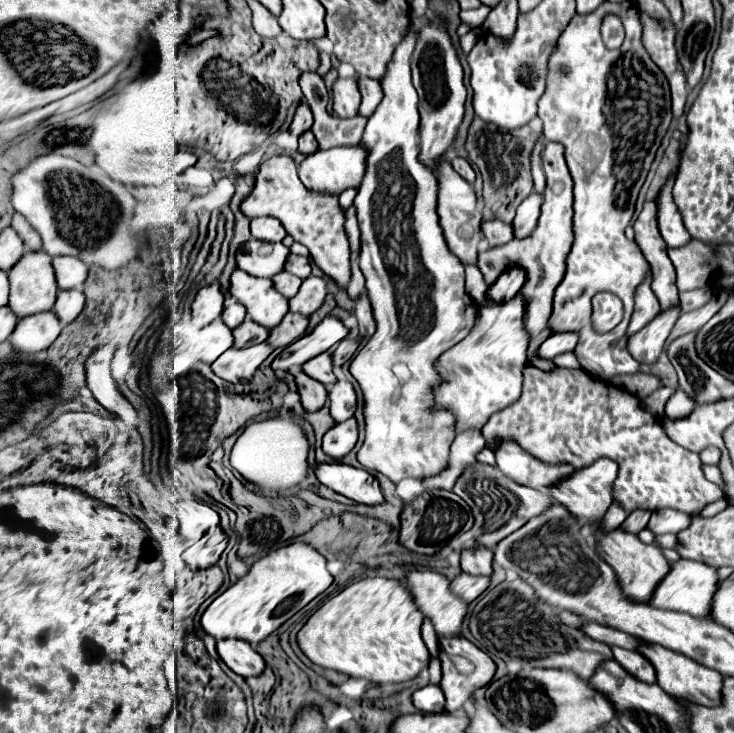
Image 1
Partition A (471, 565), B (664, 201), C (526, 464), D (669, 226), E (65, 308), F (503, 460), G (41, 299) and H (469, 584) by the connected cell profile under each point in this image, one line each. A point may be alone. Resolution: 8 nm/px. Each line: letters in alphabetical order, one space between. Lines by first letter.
A
B D
C F
E
G
H

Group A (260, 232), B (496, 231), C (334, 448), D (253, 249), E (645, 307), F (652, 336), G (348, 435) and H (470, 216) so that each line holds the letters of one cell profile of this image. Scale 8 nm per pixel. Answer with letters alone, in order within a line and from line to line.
A
B
C G
D
E
F
H

